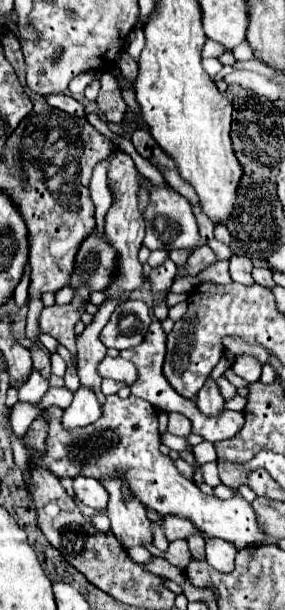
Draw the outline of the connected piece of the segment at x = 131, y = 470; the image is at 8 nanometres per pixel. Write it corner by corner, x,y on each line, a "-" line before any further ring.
111,394
107,396
103,414
95,424
73,430
67,430
61,424
63,410
57,406
45,408
41,416
45,416
45,422
49,422
45,448
43,452
33,452
33,448
29,448
29,452
31,456
37,456
37,460
43,460
45,468
49,468
59,480
61,478
73,480
77,476
89,476
99,482
113,478
125,480
129,492
145,508
155,510
157,514
163,516
173,514
185,518
197,530
233,542
239,550
265,538
265,534
259,530
255,522
255,512
245,498
233,496
229,500
221,500
203,494
193,480
187,480
177,470
175,460
171,456
161,454
159,450
161,436
157,432
157,410
149,402
137,396
121,400
117,394

